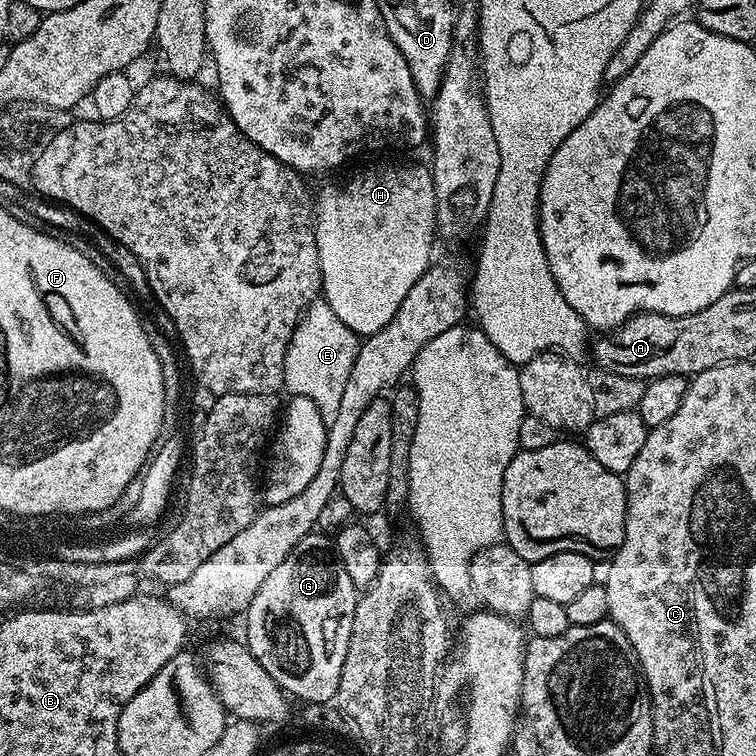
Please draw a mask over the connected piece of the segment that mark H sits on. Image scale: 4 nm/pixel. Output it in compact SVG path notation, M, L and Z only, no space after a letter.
M388 164L385 168L368 168L365 172L356 172L349 180L341 184L328 184L314 196L314 227L316 229L316 245L318 246L318 262L320 263L320 287L322 298L334 310L338 318L342 320L357 334L371 334L382 330L394 318L402 298L410 294L410 286L422 278L422 274L433 263L432 243L438 240L438 229L436 226L436 195L434 194L434 182L432 181L432 169L420 164Z

